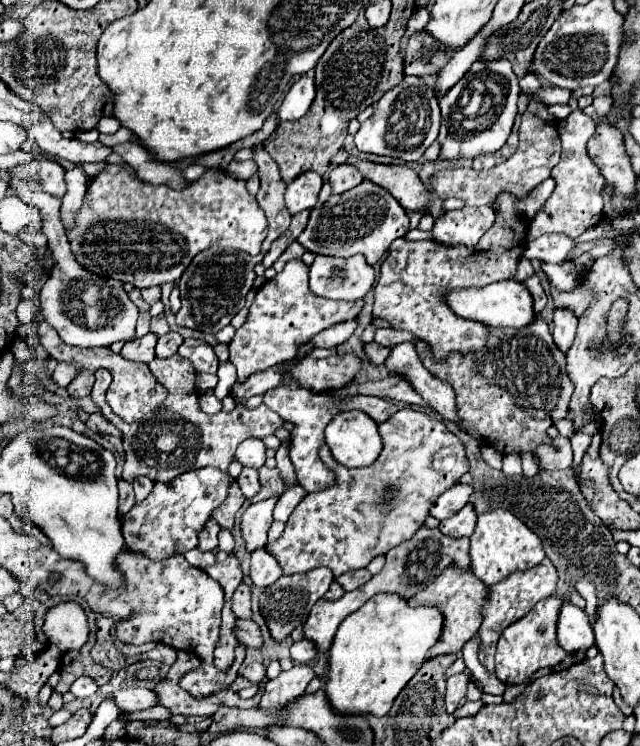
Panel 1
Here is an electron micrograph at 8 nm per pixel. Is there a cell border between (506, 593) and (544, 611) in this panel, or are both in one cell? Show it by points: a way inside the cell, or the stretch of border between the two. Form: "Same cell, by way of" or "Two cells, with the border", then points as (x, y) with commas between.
Two cells, with the border (494, 673), (497, 642), (502, 631), (508, 625), (514, 623), (514, 621), (518, 621), (526, 613), (529, 613), (542, 599), (555, 594)

